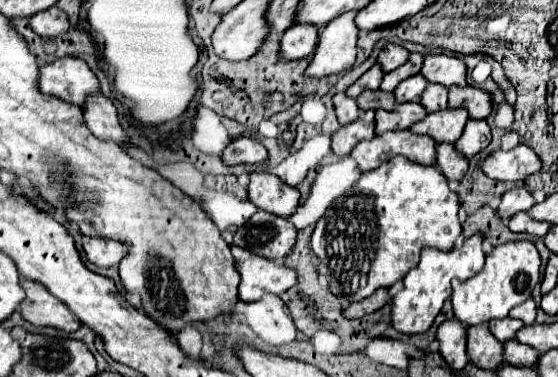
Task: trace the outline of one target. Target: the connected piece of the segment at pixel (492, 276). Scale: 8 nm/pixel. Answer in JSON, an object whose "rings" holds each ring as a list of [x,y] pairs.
{"rings":[[[519,239],[519,241],[497,245],[487,255],[483,271],[479,271],[477,275],[465,281],[453,279],[451,303],[453,303],[455,317],[463,325],[479,325],[483,321],[507,317],[515,305],[531,297],[531,291],[539,283],[539,277],[541,277],[541,257],[533,241]]]}

